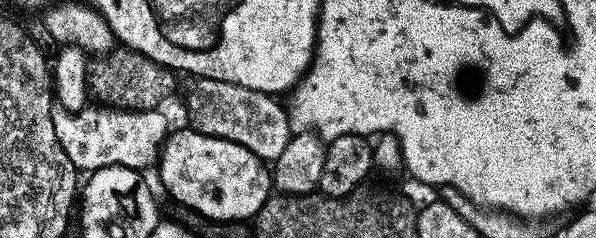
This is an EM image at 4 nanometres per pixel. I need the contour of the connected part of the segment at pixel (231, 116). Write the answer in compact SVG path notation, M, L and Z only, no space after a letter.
M200 78L193 84L196 85L188 96L188 120L195 131L238 142L238 146L246 146L246 150L265 162L275 162L278 154L286 150L294 133L292 123L288 121L289 109L285 105L283 108L275 95L221 80Z

